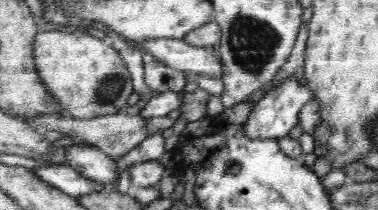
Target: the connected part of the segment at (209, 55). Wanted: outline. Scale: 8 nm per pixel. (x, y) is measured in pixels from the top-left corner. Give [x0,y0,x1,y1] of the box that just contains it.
[136,38,222,78]

